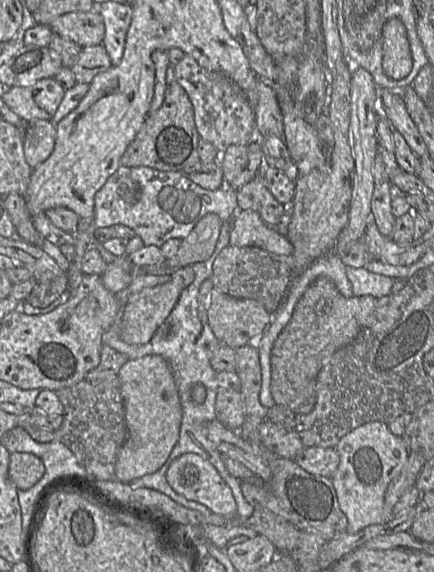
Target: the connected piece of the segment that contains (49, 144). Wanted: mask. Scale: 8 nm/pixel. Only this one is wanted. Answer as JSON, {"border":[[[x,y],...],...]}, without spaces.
{"border":[[[50,120],[23,121],[24,157],[33,169],[52,153],[56,137],[56,124]]]}

